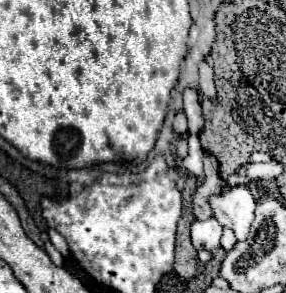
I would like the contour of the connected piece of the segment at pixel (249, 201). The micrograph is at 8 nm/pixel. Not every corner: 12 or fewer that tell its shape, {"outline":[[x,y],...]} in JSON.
{"outline":[[247,185],[225,189],[209,203],[215,219],[249,237],[255,197]]}

